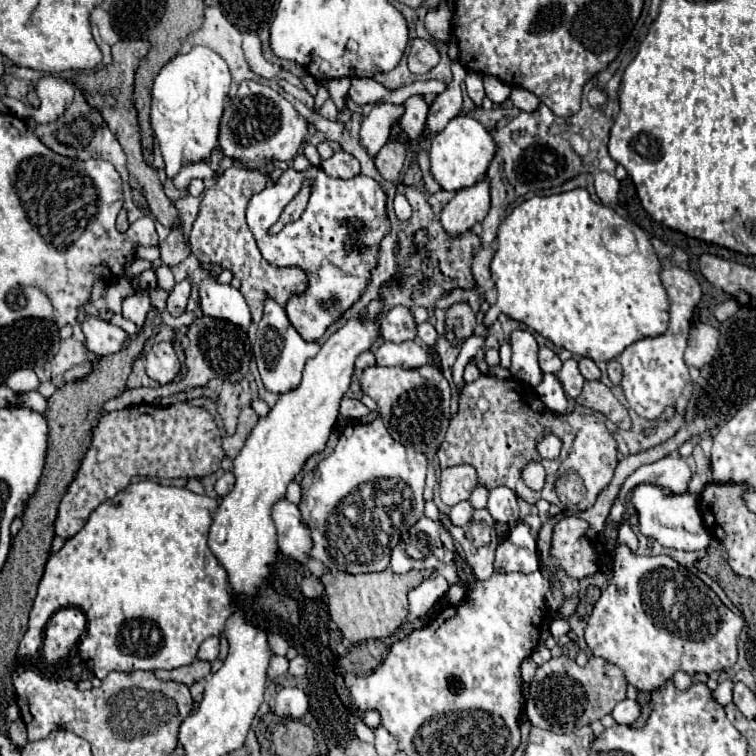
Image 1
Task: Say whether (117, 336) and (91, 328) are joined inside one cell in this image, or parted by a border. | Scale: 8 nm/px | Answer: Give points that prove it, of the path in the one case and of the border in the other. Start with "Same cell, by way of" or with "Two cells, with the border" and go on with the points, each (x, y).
Same cell, by way of (115, 333)

